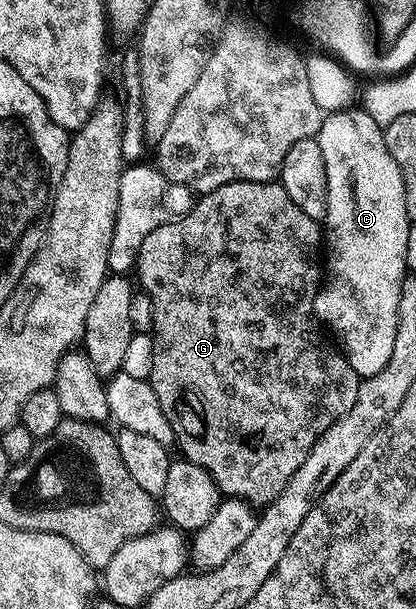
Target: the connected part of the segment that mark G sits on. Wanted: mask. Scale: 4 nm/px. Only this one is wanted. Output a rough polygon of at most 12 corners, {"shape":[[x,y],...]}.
{"shape":[[223,184],[137,253],[180,457],[254,508],[362,380],[323,230]]}

